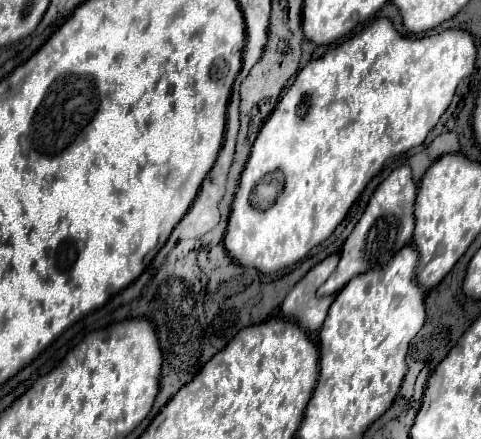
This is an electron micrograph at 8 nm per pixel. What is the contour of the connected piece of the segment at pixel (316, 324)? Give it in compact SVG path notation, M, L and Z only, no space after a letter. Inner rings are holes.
M332 254L326 260L322 260L320 264L316 264L284 298L282 308L280 308L282 316L296 318L298 324L306 332L318 332L330 304L328 302L310 302L310 300L316 298L316 290L336 270L338 260L340 260L340 254Z

